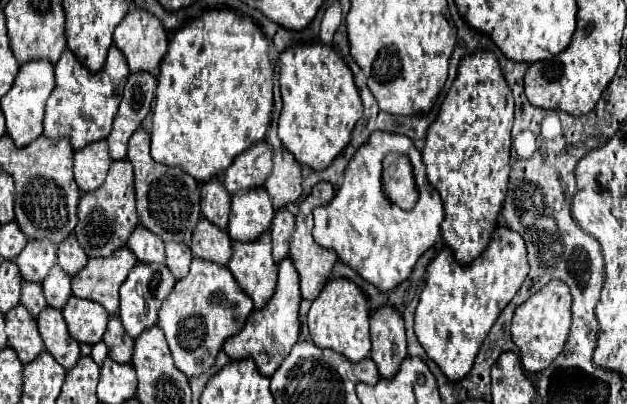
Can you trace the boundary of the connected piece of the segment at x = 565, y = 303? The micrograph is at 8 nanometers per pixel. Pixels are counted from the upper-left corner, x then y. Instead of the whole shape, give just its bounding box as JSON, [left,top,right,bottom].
[512,282,572,372]

